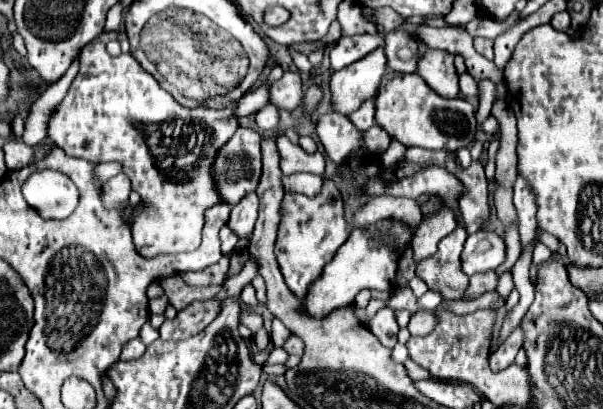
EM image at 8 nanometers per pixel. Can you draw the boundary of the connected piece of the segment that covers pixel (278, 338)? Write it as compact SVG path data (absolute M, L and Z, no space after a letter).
M277 318L273 320L273 330L271 330L271 342L279 348L283 346L283 342L291 336L291 332L287 330L287 326L283 326L283 322L279 322Z

